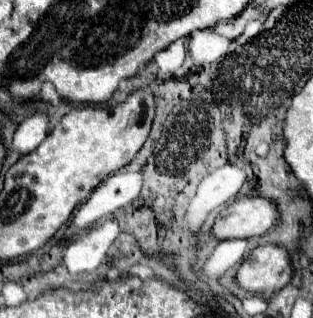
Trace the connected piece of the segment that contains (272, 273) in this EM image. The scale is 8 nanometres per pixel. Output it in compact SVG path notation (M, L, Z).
M264 244L250 252L238 270L238 284L250 292L272 292L284 288L292 278L290 254L282 246Z

